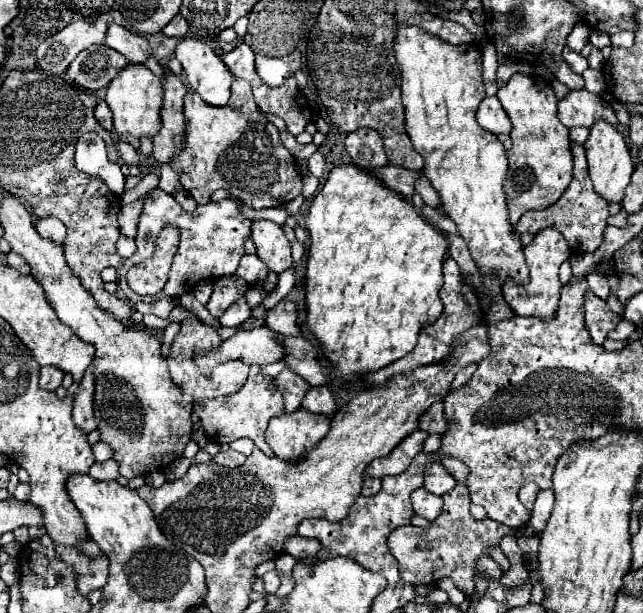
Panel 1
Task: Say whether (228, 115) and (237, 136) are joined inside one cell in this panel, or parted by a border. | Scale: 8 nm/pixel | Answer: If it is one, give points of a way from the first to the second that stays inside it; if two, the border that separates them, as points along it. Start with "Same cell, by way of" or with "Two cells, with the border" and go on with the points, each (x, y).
Same cell, by way of (228, 127)

